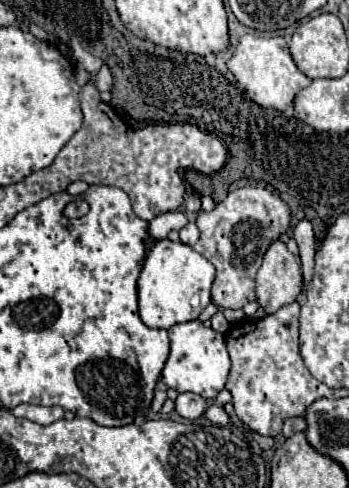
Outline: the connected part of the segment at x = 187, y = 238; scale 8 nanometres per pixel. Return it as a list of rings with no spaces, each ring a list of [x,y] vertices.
[[[187,223],[179,233],[181,233],[181,241],[191,245],[191,247],[199,241],[199,229],[197,229],[195,223]]]

